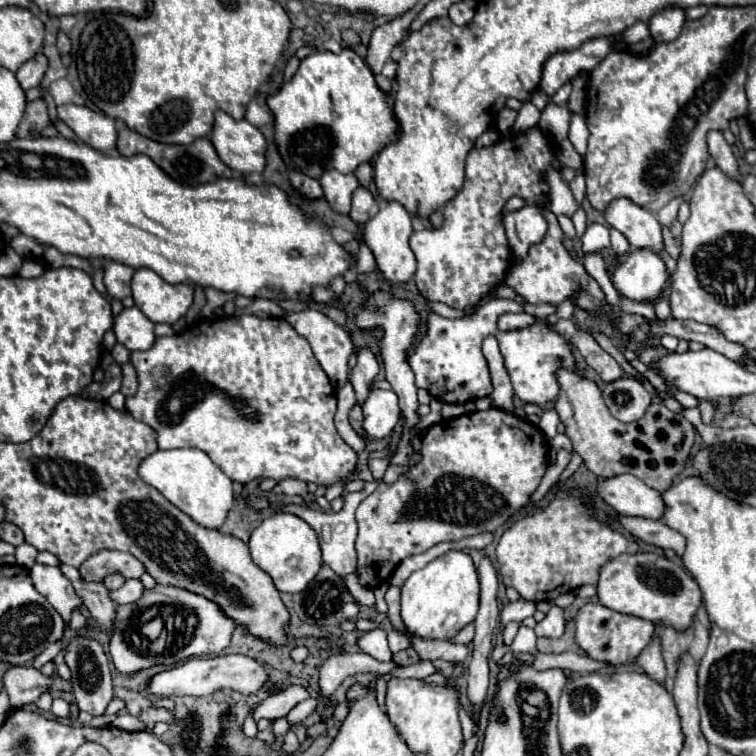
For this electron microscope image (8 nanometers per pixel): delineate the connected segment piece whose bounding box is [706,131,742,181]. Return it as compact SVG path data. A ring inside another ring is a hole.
M710 131L706 135L706 141L708 141L708 149L710 149L710 155L714 157L716 165L728 173L730 177L734 177L736 181L742 181L740 173L738 173L738 163L734 159L734 153L732 153L732 147L726 143L722 131Z

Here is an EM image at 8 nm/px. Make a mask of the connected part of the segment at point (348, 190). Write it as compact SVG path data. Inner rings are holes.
M326 171L320 177L320 185L324 189L324 199L328 201L330 209L334 213L342 213L348 215L350 213L350 203L352 203L352 195L354 189L358 189L358 179L354 177L354 173L338 173L338 171Z

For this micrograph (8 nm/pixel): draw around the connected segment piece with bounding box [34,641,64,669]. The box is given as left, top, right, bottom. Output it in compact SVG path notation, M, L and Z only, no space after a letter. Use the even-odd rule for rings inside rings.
M56 641L54 645L48 645L36 659L34 659L34 667L36 669L40 669L44 663L48 663L48 661L52 661L58 653L60 653L60 649L64 647L64 641Z

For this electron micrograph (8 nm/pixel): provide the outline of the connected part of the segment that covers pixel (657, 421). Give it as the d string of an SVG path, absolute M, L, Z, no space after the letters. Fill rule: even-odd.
M558 369L558 397L554 409L560 421L566 425L566 435L572 441L574 451L584 459L586 467L596 477L612 477L620 473L632 473L652 489L664 493L674 477L682 471L682 463L688 457L696 429L680 413L670 411L662 401L648 407L646 415L634 425L620 423L610 415L602 401L602 389L576 369Z

